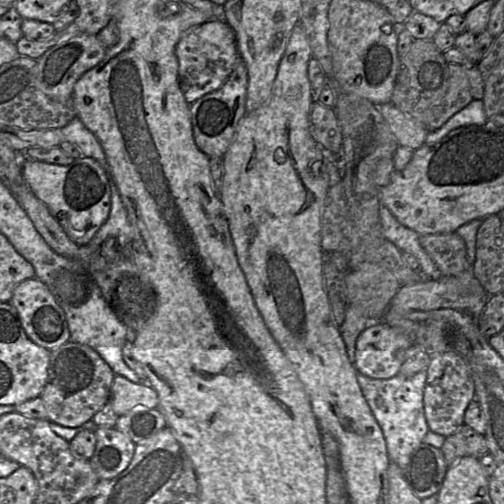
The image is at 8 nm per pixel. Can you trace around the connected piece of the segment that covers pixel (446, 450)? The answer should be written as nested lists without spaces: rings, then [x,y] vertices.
[[[461,426],[453,435],[445,438],[440,448],[449,466],[463,457],[480,459],[489,454],[484,435],[477,433],[468,426]]]

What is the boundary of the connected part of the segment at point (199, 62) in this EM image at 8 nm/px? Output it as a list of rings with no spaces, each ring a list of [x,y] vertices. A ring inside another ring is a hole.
[[[209,19],[187,31],[175,48],[179,83],[185,100],[191,104],[219,89],[239,60],[235,33],[223,19]]]

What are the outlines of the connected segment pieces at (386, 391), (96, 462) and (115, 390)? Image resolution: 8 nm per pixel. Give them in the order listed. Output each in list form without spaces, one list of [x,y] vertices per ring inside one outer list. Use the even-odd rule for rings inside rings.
[[[420,371],[412,377],[400,374],[388,379],[374,379],[357,374],[357,381],[375,419],[382,429],[390,462],[402,469],[408,464],[413,450],[423,442],[430,431],[424,414],[424,387],[426,371]]]
[[[115,427],[95,430],[96,447],[90,462],[100,480],[113,479],[130,464],[136,444]]]
[[[116,375],[110,390],[110,402],[118,416],[136,408],[158,409],[159,397],[150,385],[136,384]]]

